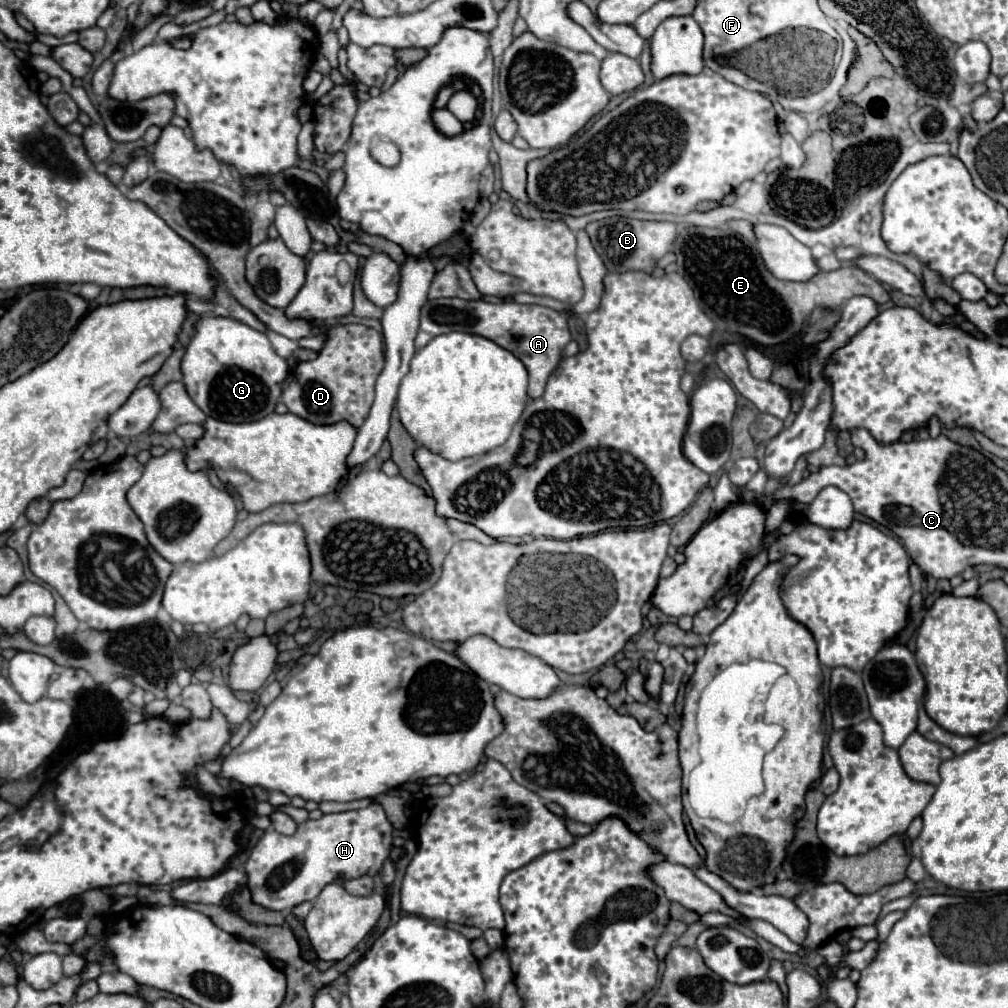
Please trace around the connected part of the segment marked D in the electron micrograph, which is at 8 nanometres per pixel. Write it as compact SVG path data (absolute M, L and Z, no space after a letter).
M345 324L337 326L331 332L327 332L329 340L325 342L319 358L301 362L295 370L293 382L283 390L281 402L287 406L287 410L311 424L319 426L331 426L337 422L347 420L353 428L359 428L363 420L369 414L369 408L373 404L373 390L375 390L375 380L379 372L383 370L383 338L377 330L363 326L363 324Z

